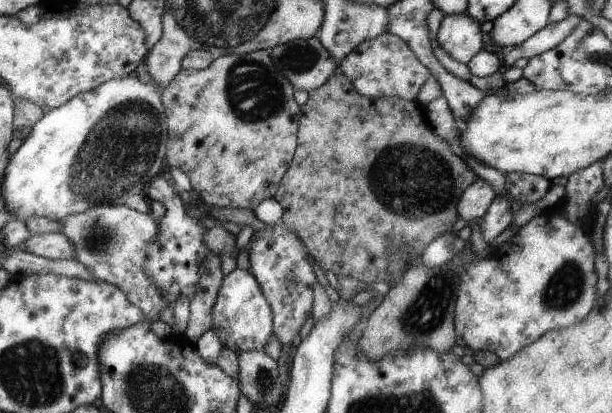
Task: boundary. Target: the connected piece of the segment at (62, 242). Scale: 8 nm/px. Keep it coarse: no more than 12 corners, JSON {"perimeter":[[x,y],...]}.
{"perimeter":[[63,233],[34,234],[29,252],[48,259],[74,258]]}

